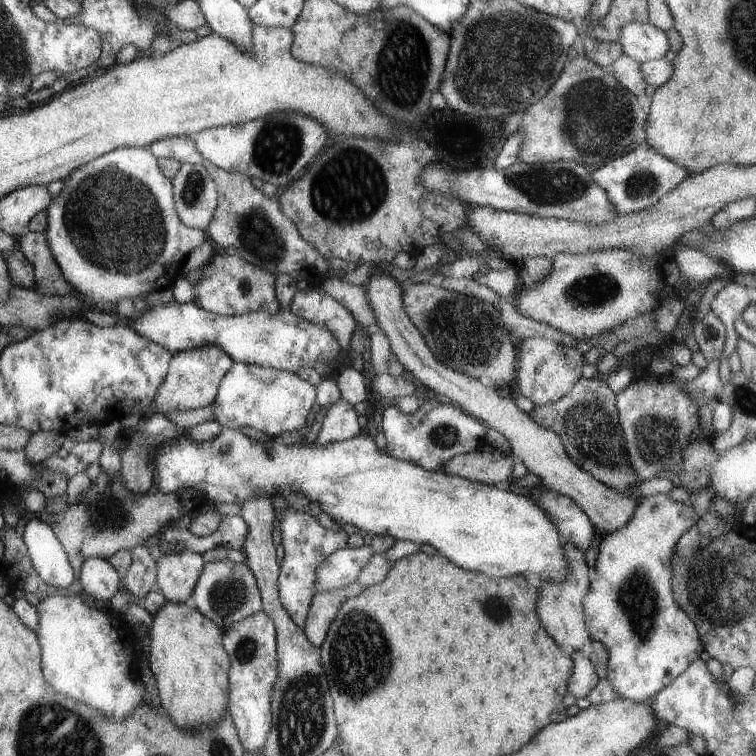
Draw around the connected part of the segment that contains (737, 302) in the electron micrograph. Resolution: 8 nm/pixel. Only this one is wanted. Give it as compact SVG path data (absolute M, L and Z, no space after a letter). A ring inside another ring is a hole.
M729 280L709 301L707 309L716 313L725 330L722 351L723 359L721 359L717 367L717 375L721 382L727 382L731 374L727 357L733 352L738 339L734 329L734 322L740 317L747 304L752 301L752 297L753 294L749 288L739 286L739 284L735 284Z

